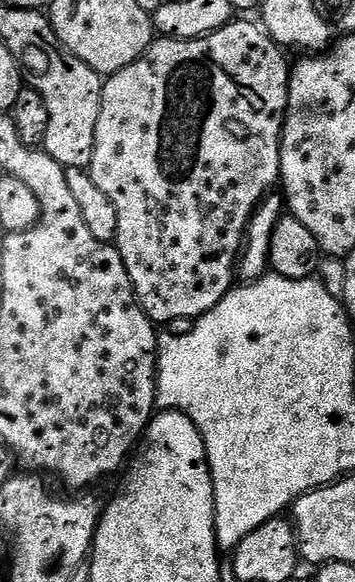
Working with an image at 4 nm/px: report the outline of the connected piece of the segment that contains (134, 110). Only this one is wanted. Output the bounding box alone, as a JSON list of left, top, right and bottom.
[87,19,291,326]

